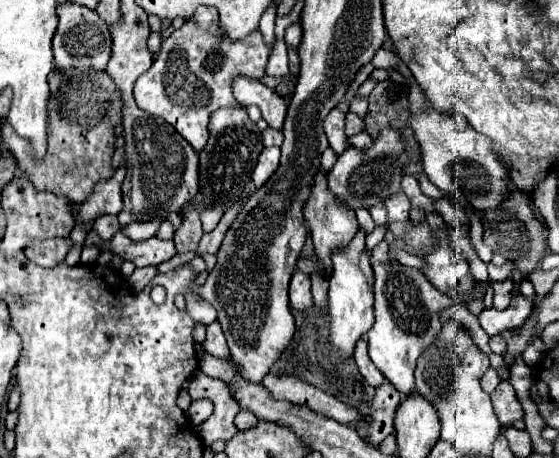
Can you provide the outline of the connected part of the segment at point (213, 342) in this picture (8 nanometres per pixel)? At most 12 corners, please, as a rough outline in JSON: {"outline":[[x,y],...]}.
{"outline":[[215,320],[207,326],[203,342],[205,352],[217,358],[227,358],[229,348]]}

